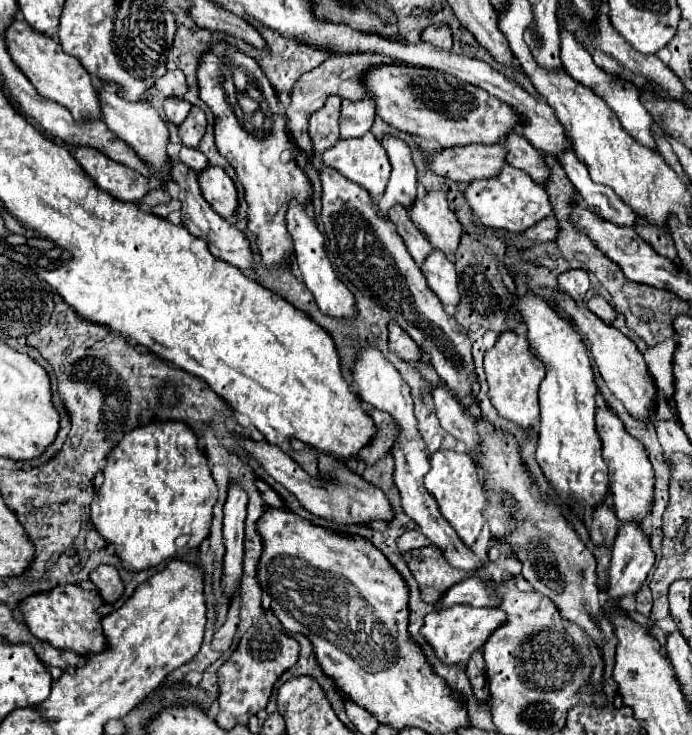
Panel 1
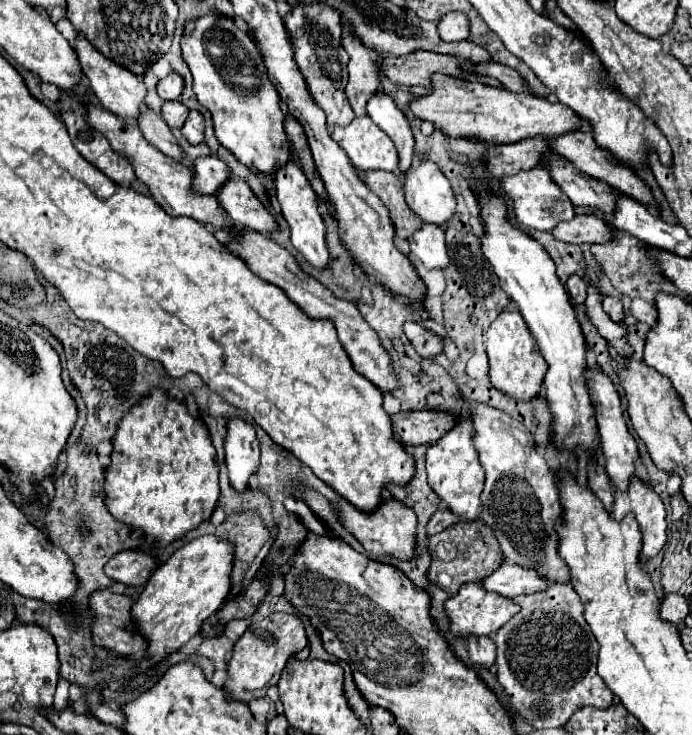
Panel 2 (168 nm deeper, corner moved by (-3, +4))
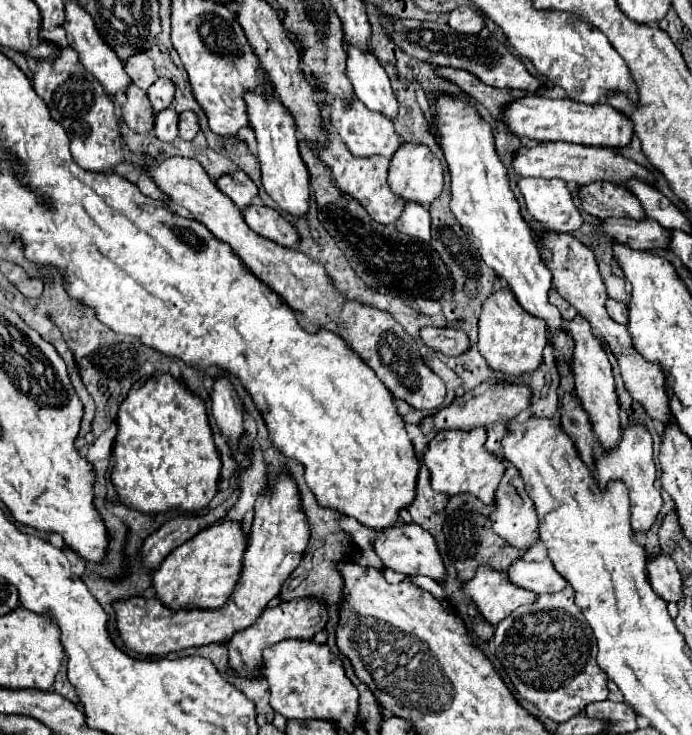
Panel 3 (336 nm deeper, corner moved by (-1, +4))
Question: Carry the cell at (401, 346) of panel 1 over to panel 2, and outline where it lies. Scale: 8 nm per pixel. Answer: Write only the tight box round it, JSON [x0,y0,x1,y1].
[404,319,446,357]

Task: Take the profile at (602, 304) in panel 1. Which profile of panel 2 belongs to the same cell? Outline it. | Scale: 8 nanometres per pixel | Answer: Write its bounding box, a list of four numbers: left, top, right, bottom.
[604,297,624,323]

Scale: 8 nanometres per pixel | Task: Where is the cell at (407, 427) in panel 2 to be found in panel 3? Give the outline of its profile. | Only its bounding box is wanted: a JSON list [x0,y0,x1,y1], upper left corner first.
[418,379,530,435]

